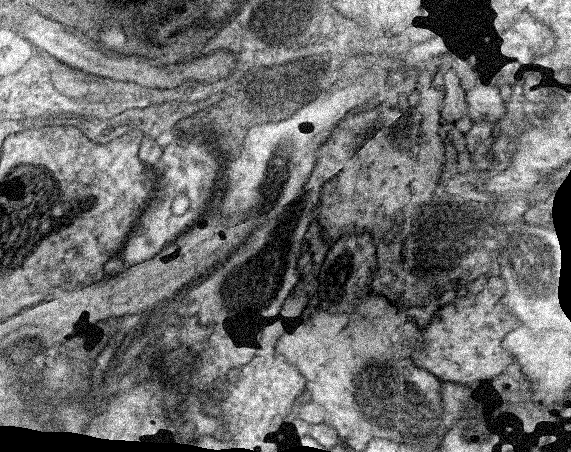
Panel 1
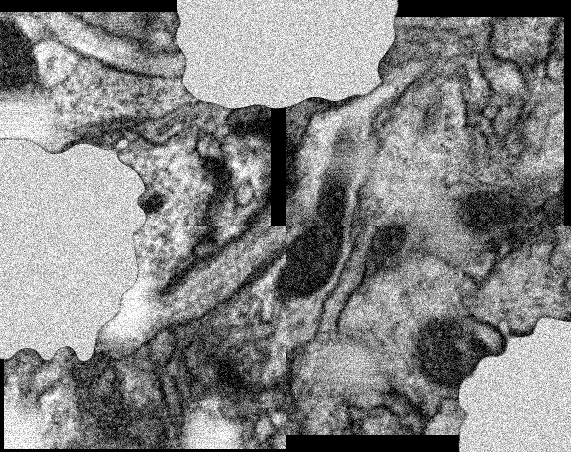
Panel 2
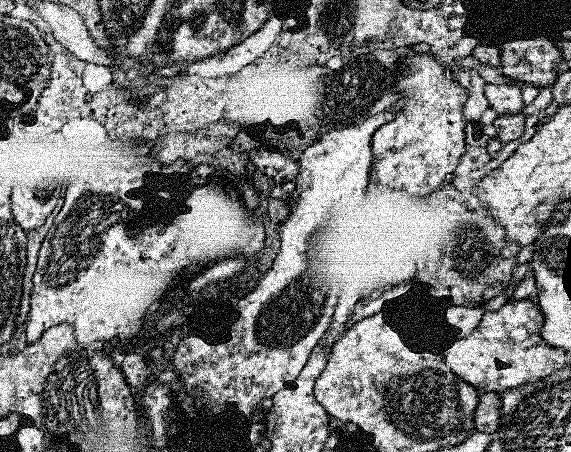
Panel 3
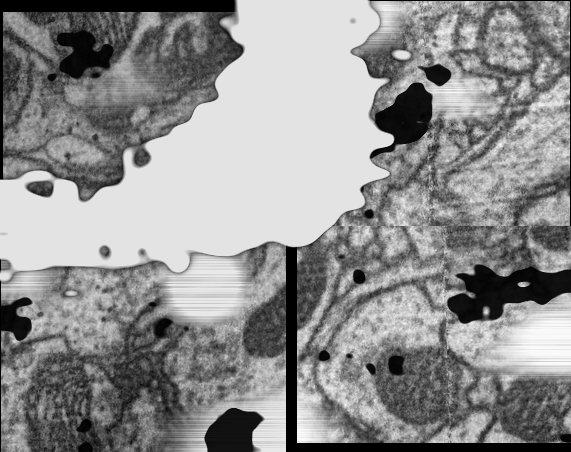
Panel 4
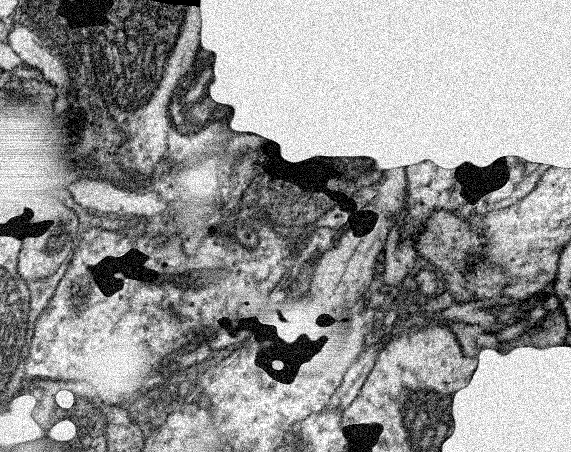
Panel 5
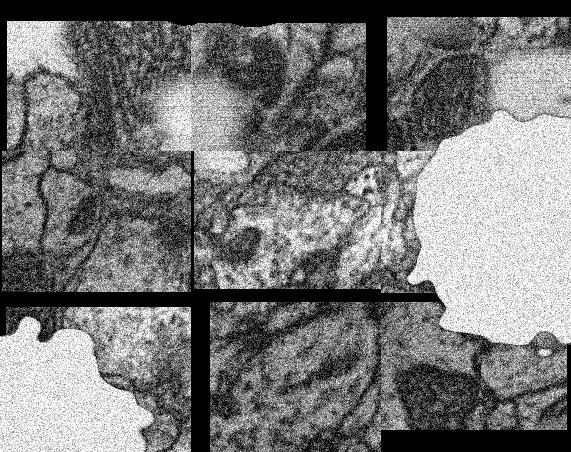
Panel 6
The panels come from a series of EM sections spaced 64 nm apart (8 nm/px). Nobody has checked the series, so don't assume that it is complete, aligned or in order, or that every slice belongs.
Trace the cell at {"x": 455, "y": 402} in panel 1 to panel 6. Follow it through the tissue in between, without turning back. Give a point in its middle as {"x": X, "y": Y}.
{"x": 502, "y": 417}

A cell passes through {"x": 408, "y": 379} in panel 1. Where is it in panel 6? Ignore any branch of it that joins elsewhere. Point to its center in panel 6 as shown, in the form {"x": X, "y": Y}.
{"x": 418, "y": 391}

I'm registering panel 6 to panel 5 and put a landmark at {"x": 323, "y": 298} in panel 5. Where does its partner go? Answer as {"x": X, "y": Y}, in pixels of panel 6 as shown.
{"x": 346, "y": 307}

